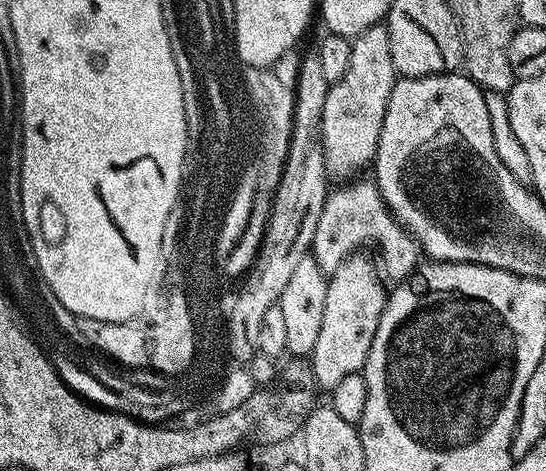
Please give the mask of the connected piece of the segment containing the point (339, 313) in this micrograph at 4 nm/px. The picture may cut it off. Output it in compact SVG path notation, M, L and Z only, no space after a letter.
M366 255L349 257L329 278L324 299L324 323L312 354L315 383L319 390L332 391L342 379L366 368L372 339L386 306L387 286L380 276L380 269Z

